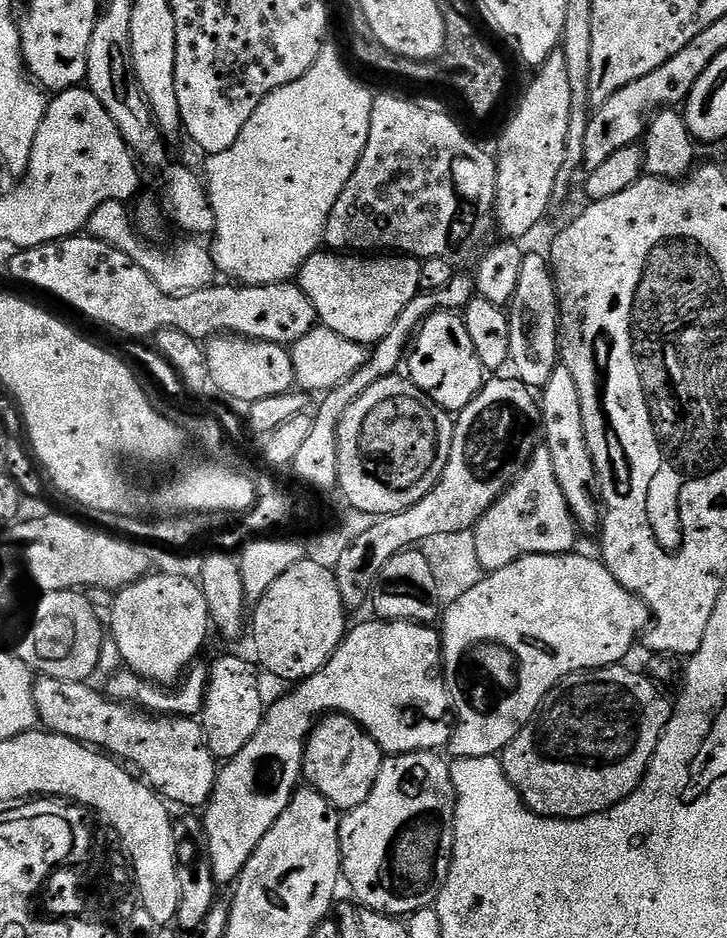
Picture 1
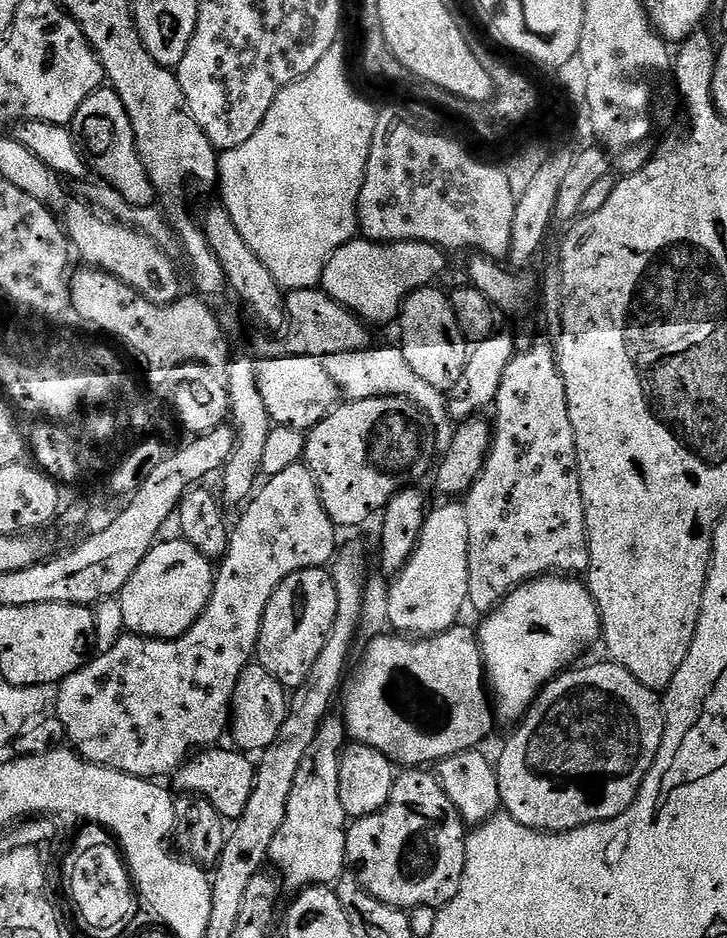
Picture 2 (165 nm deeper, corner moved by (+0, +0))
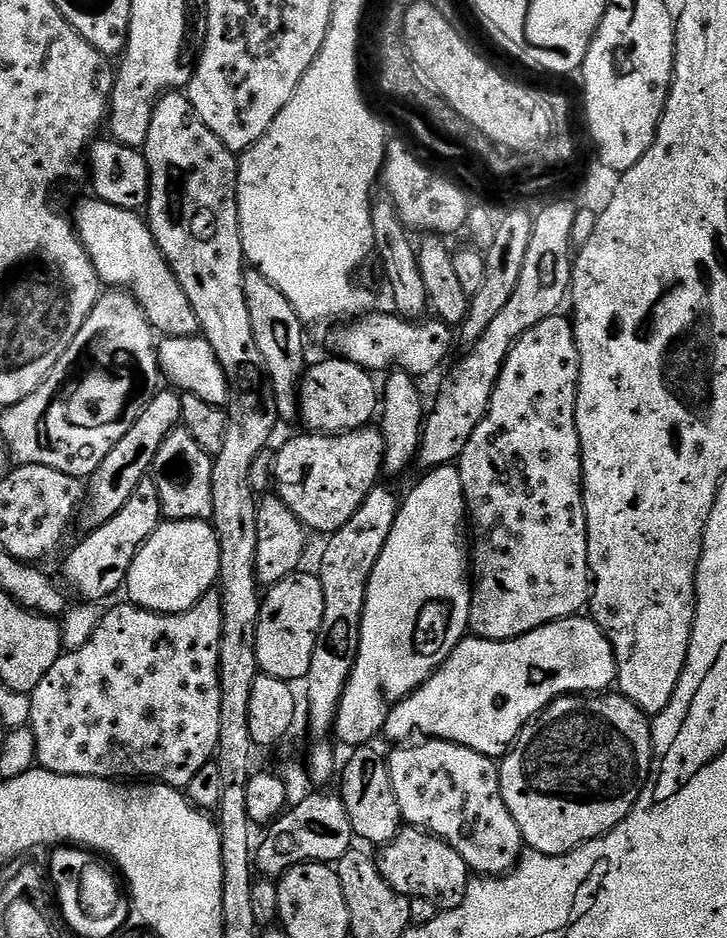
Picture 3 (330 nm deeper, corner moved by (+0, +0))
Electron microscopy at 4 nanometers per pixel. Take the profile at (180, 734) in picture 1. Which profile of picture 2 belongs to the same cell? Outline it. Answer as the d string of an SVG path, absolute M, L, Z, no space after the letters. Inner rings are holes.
M213 746L197 751L174 774L174 781L184 794L206 798L218 810L225 821L235 822L242 818L242 810L246 810L246 802L250 802L250 794L254 790L256 764L245 753L231 747Z

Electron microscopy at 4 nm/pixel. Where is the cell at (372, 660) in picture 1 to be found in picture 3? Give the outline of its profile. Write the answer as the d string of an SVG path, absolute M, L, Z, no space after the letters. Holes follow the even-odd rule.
M587 615L555 620L512 640L483 640L468 634L422 687L410 693L401 704L393 706L384 723L383 735L396 740L392 742L408 742L416 737L449 740L483 756L503 758L520 737L522 729L555 700L573 694L604 694L615 684L616 652L604 631Z

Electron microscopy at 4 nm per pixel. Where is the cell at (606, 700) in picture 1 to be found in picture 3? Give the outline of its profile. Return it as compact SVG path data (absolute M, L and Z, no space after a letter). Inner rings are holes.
M573 694L555 700L527 724L498 767L506 810L518 822L525 845L547 856L565 856L578 845L614 830L630 814L652 774L653 763L652 720L648 713L619 694Z

